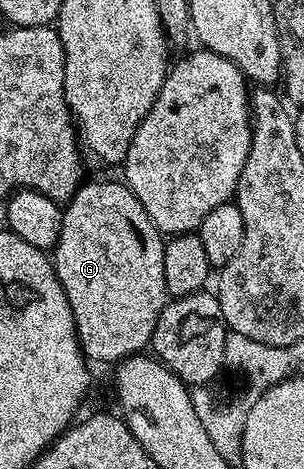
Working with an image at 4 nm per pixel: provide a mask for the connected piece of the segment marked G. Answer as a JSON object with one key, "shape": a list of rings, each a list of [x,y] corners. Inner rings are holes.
{"shape":[[[83,181],[70,201],[65,203],[58,242],[52,249],[54,277],[60,280],[64,296],[68,296],[78,342],[91,363],[117,364],[133,354],[143,353],[151,345],[156,320],[168,301],[164,280],[165,247],[164,236],[155,228],[148,212],[144,212],[144,204],[136,200],[125,181]]]}

